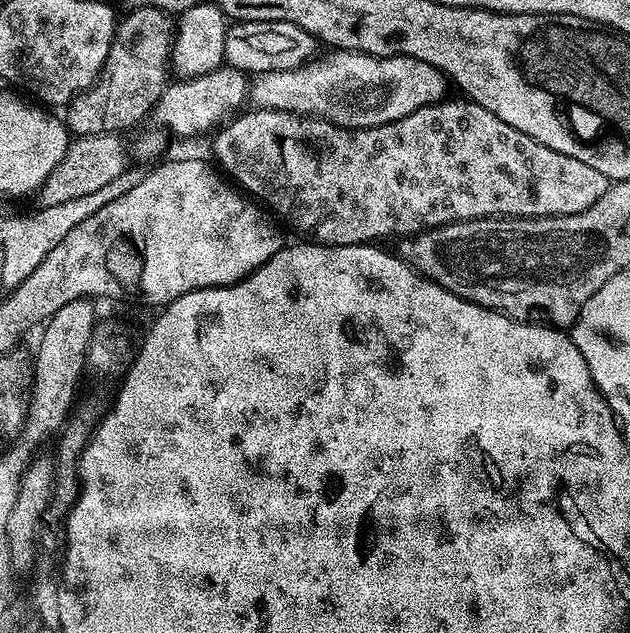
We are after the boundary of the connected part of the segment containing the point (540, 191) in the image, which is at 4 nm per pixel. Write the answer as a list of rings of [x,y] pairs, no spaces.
[[[450,96],[441,102],[429,102],[427,106],[420,106],[403,118],[364,130],[338,126],[334,122],[327,122],[324,118],[292,114],[289,110],[250,108],[247,114],[239,113],[237,117],[227,121],[217,131],[219,134],[214,138],[215,159],[213,158],[213,161],[247,195],[253,196],[259,203],[267,202],[296,233],[306,237],[303,239],[323,246],[361,246],[382,240],[378,238],[396,237],[395,239],[401,240],[425,230],[435,230],[444,224],[463,222],[473,218],[551,218],[557,214],[575,214],[584,212],[584,208],[592,208],[592,204],[596,204],[596,200],[600,200],[600,196],[604,196],[606,189],[612,185],[611,179],[606,178],[604,172],[596,172],[596,168],[584,164],[584,160],[572,160],[572,156],[564,156],[560,152],[532,140],[532,136],[524,136],[524,132],[516,132],[516,128],[512,128],[512,124],[504,124],[504,120],[500,120],[500,116],[492,116],[492,112],[488,112],[488,108],[469,101],[465,97],[457,97]]]

